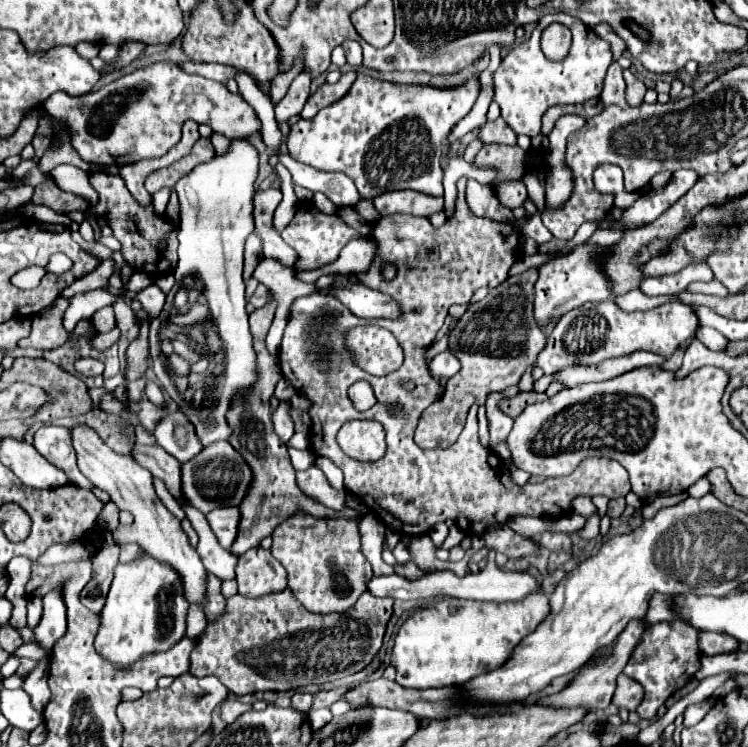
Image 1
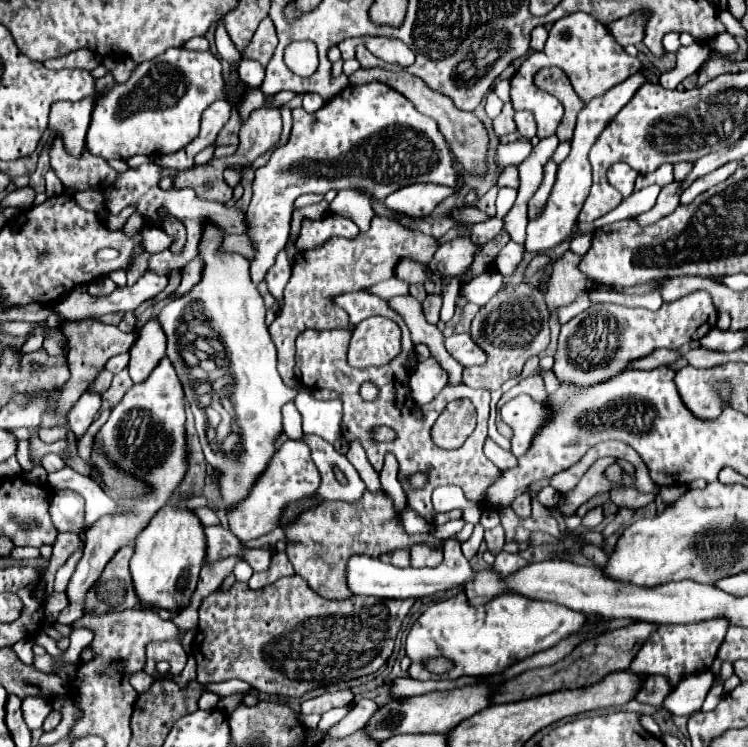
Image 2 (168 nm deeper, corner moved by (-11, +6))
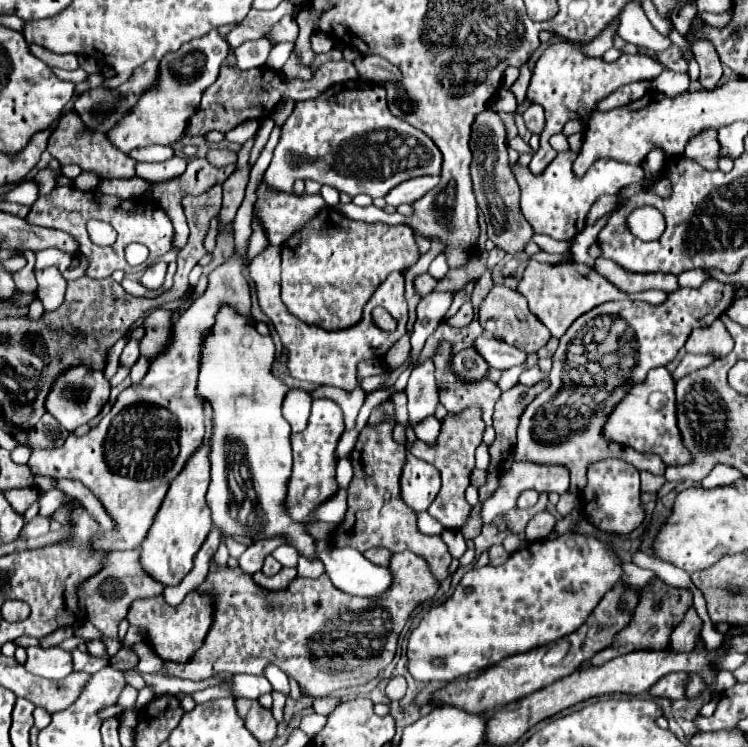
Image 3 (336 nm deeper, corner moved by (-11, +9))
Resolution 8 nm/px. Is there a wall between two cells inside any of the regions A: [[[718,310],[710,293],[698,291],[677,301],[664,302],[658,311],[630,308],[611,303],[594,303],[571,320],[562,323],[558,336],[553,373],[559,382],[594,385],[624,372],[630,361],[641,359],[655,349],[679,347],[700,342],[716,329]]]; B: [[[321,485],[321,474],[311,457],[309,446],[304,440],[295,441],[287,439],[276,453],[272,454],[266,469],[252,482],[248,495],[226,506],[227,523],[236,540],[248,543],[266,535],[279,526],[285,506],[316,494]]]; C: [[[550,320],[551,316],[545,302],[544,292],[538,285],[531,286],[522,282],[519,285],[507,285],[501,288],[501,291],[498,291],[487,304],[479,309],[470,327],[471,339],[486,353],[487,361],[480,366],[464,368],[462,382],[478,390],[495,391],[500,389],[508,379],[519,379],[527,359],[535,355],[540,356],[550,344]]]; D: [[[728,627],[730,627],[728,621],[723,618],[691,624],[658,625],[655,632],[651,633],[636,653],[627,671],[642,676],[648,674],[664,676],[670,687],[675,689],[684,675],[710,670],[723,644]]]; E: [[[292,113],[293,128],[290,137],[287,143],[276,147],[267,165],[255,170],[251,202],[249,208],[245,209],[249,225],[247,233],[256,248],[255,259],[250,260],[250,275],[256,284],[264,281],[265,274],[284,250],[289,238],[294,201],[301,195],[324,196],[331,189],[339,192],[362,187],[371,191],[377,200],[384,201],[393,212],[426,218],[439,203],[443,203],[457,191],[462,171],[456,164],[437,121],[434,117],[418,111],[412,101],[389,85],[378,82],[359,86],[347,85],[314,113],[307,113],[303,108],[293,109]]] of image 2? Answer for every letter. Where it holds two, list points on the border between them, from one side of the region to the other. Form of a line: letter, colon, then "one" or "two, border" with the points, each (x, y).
A: one
B: one
C: one
D: one
E: two, border (455, 188), (435, 182), (418, 182), (395, 189), (384, 200)

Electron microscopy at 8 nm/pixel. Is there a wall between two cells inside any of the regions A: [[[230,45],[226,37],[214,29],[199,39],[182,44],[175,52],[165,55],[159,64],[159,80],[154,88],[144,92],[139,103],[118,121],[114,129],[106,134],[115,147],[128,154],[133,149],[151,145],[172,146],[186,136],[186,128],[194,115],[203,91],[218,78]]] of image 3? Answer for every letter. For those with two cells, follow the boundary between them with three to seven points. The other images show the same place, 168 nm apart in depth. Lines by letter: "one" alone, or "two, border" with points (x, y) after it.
A: one

